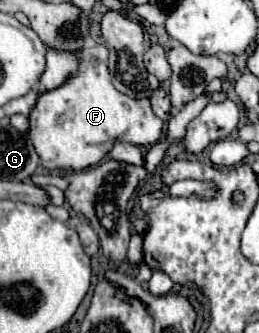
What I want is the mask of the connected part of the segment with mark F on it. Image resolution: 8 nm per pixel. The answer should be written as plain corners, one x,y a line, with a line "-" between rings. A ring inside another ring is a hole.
103,44
83,48
77,74
69,82
39,96
29,114
29,138
41,158
41,166
53,170
83,170
97,166
117,140
151,146
161,138
163,122
153,114
147,98
129,98
111,84
107,70
109,50

